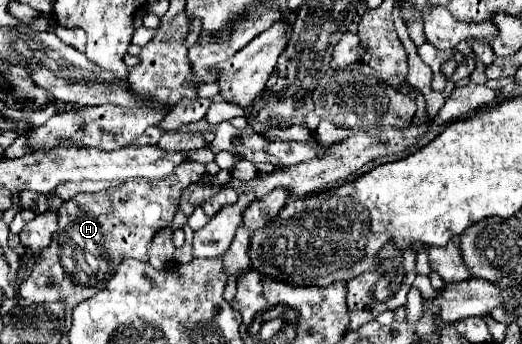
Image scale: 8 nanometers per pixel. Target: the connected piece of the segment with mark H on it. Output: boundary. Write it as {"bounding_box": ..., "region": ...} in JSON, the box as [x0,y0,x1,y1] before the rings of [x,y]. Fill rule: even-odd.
{"bounding_box":[19,161,207,327],"region":[[[185,161],[185,165],[179,165],[179,169],[165,179],[139,179],[139,183],[127,183],[125,189],[129,197],[119,199],[103,193],[77,193],[59,209],[59,229],[57,233],[53,233],[49,249],[45,249],[45,253],[41,253],[41,257],[37,259],[33,273],[23,279],[19,289],[19,305],[33,307],[37,303],[63,301],[65,327],[69,327],[73,307],[89,299],[91,293],[97,291],[95,285],[105,279],[103,275],[97,277],[85,273],[103,273],[103,269],[109,269],[111,265],[115,267],[115,261],[111,263],[101,257],[117,257],[117,265],[123,261],[123,257],[147,261],[147,243],[153,239],[157,229],[167,227],[173,221],[175,213],[179,211],[181,191],[193,181],[199,181],[199,177],[203,177],[205,173],[207,169],[203,163]],[[83,257],[97,257],[97,261],[83,261]],[[49,277],[55,283],[53,291],[51,287],[47,287]]]}

